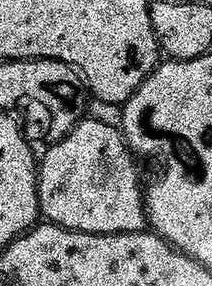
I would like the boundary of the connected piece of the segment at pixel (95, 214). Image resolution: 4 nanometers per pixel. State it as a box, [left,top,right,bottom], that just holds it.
[37,118,147,236]

